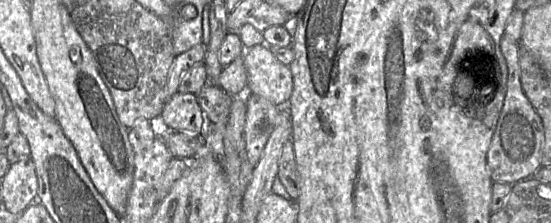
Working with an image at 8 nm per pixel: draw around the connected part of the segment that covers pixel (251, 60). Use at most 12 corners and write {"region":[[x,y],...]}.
{"region":[[265,43],[245,49],[247,92],[278,107],[293,91],[289,65]]}

